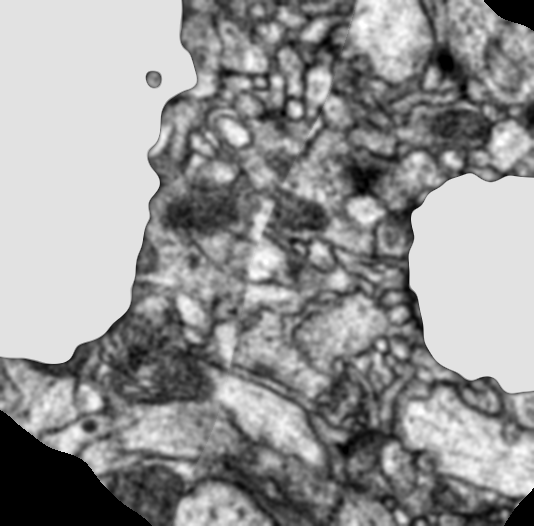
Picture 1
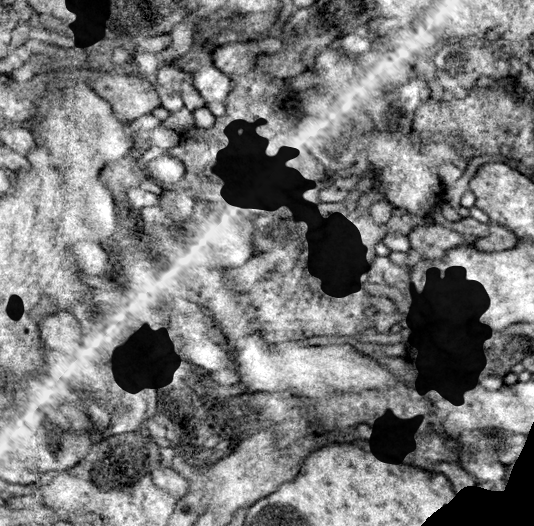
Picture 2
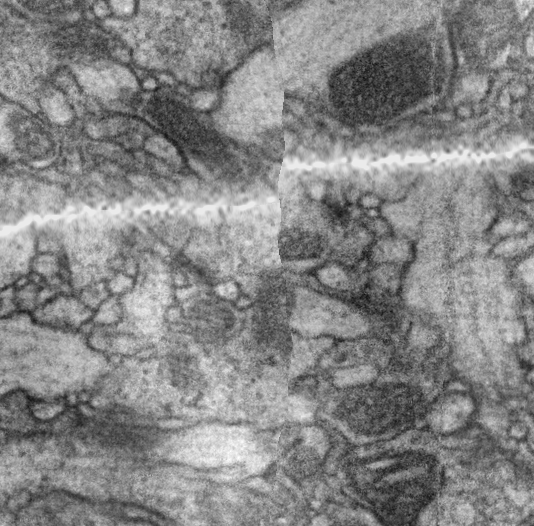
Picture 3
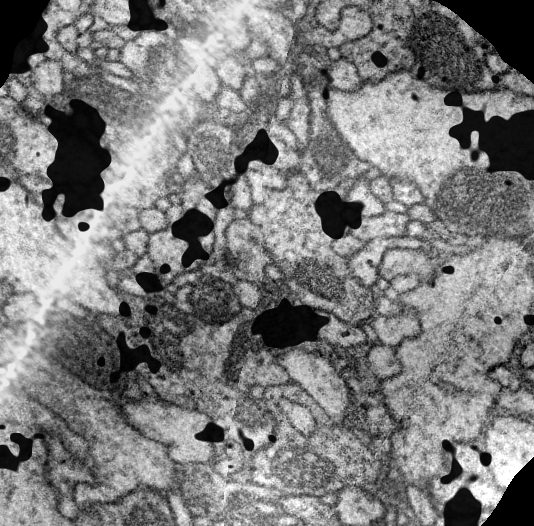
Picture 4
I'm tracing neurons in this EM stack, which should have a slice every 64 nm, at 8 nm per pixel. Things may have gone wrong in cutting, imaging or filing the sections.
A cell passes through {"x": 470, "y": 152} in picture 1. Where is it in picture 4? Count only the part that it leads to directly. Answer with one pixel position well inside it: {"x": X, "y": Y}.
{"x": 250, "y": 91}

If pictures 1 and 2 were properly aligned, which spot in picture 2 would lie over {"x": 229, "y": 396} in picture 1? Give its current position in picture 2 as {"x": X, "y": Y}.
{"x": 280, "y": 374}

